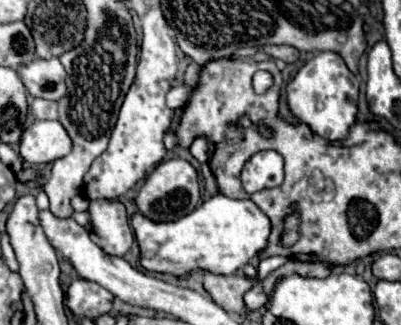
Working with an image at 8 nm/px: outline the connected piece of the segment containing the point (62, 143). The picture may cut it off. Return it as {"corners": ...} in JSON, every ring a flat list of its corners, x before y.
{"corners":[[34,121,20,139,20,155,30,165,46,165,72,149,72,139,60,121]]}

